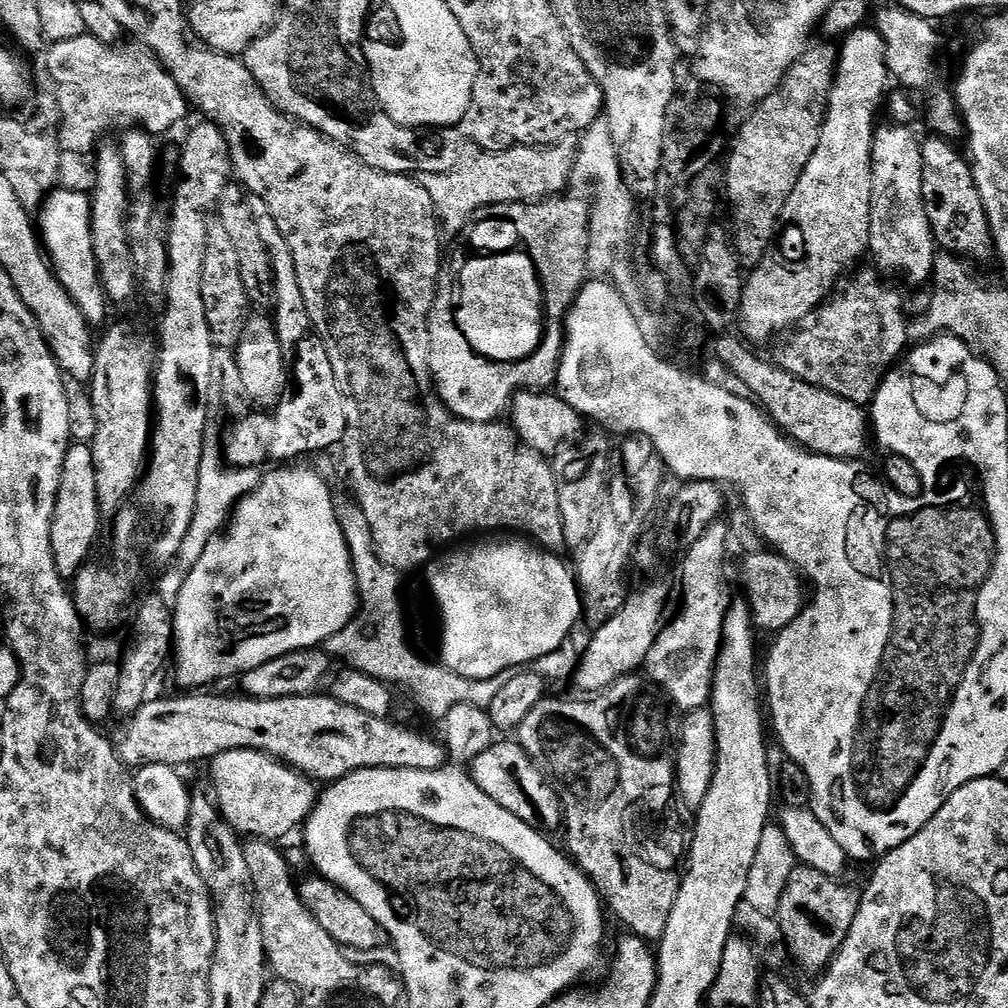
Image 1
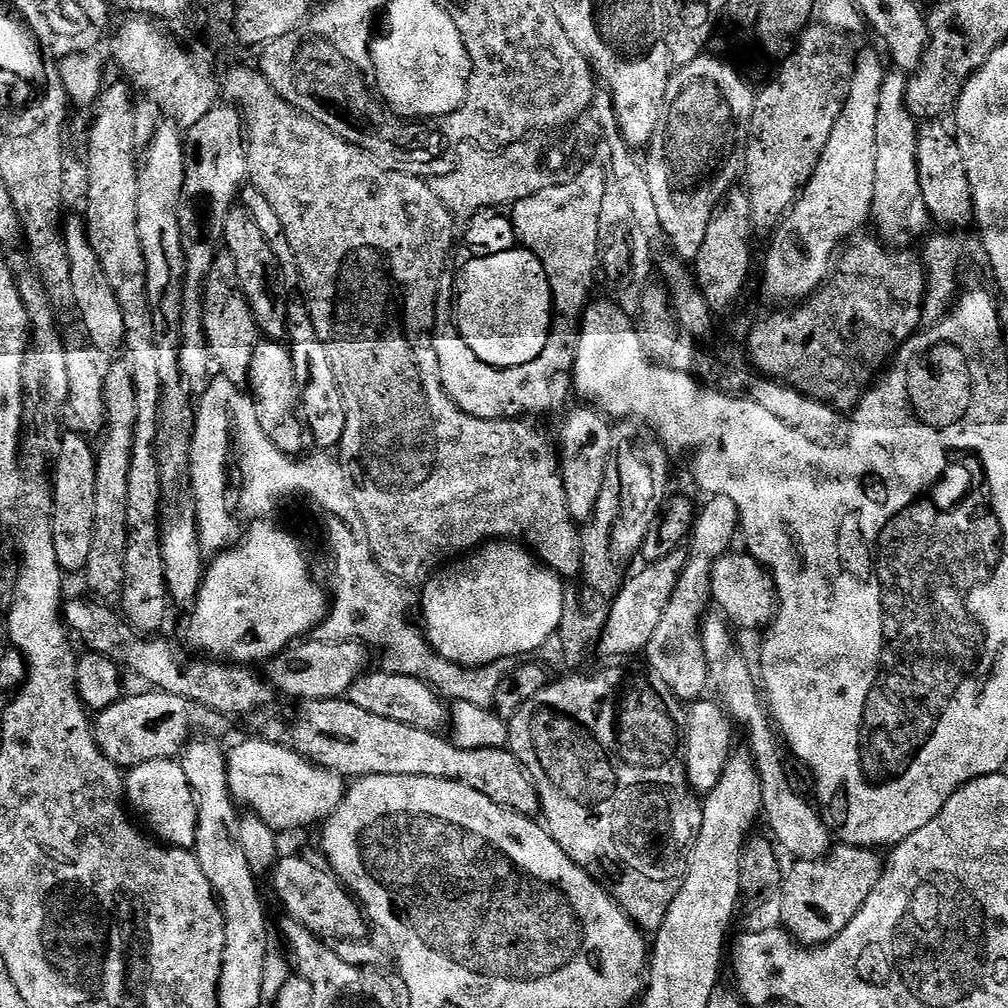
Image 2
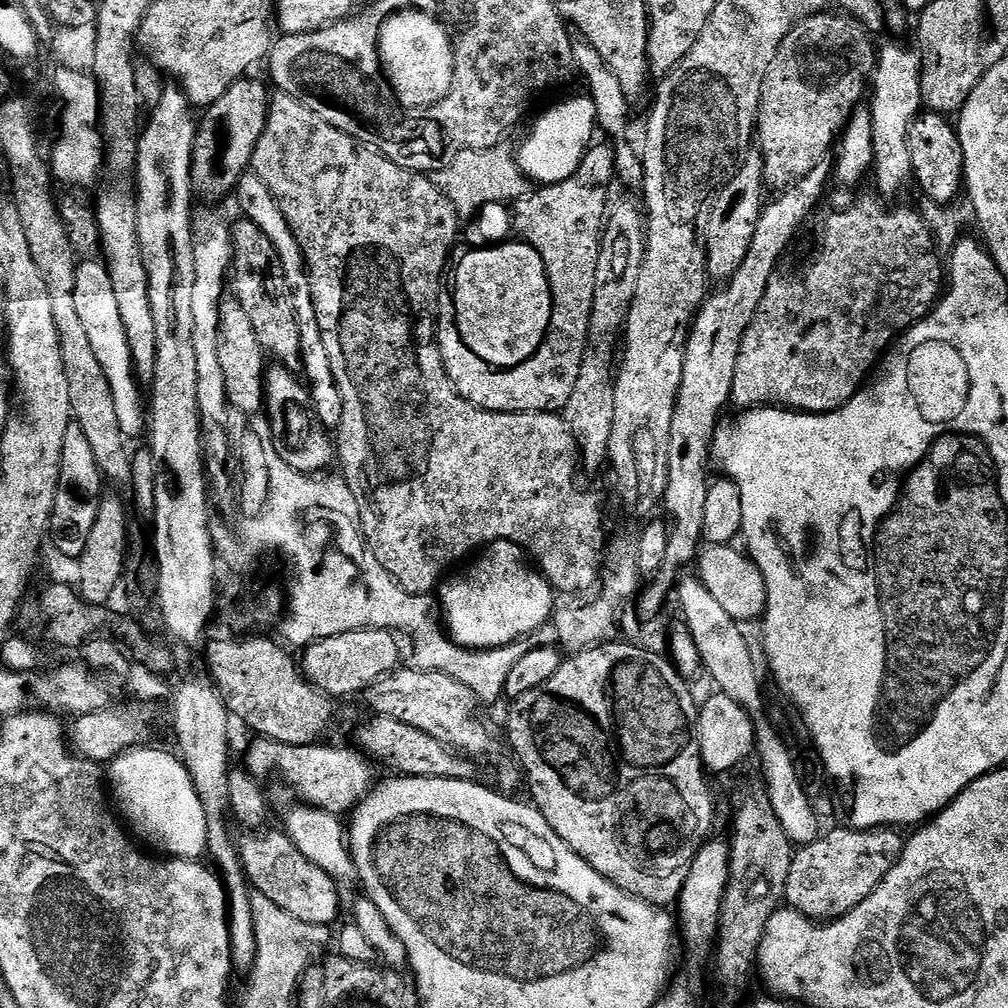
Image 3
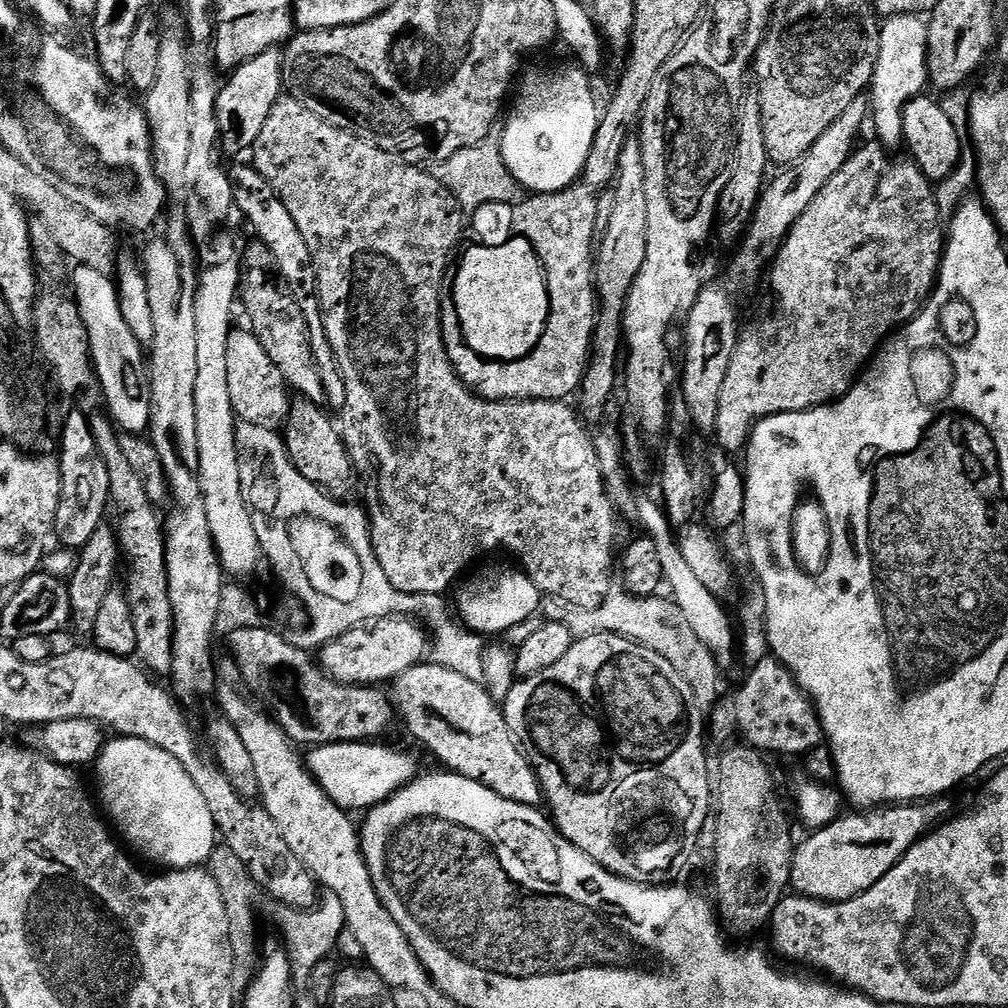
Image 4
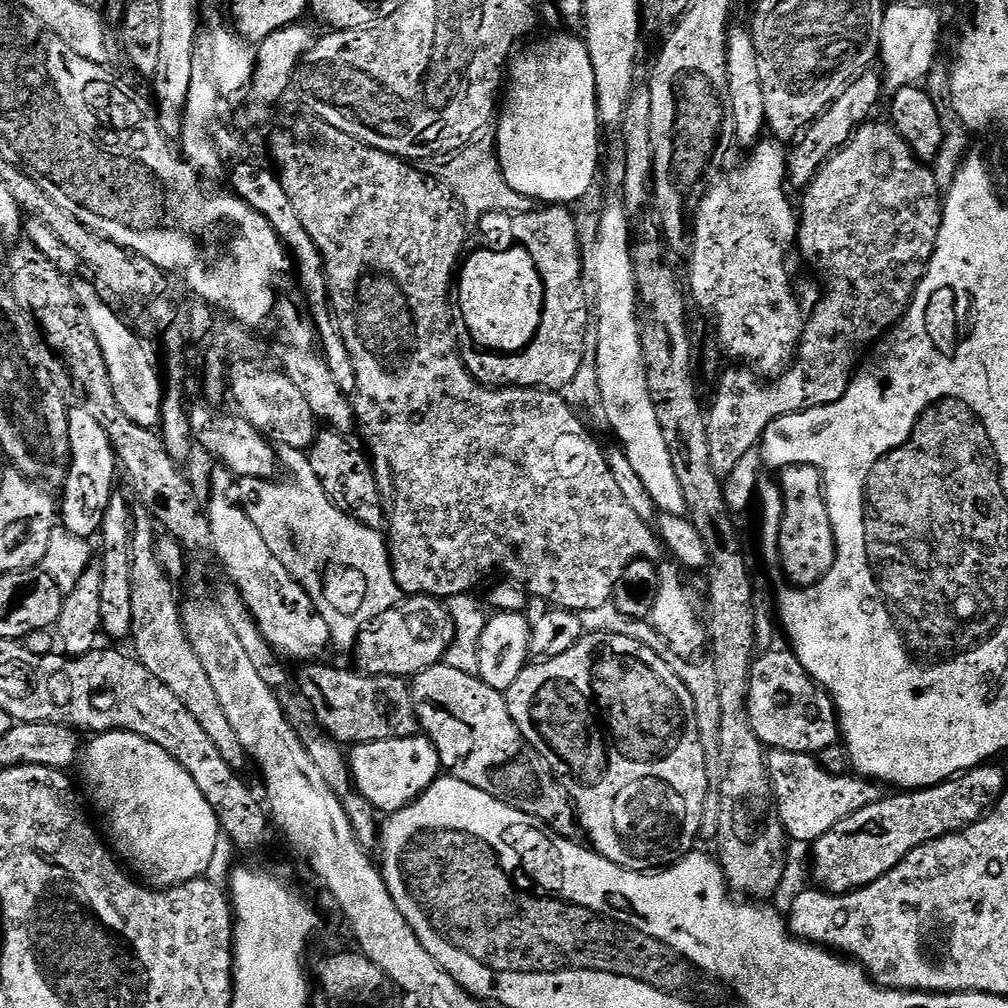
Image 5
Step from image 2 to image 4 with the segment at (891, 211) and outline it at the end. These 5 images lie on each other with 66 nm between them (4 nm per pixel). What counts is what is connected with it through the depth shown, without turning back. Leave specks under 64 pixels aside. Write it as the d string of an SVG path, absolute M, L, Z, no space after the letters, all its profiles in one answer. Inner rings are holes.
M893 14L881 23L878 62L870 85L870 128L872 124L875 139L886 149L904 144L904 107L929 87L927 33L927 23L916 14Z

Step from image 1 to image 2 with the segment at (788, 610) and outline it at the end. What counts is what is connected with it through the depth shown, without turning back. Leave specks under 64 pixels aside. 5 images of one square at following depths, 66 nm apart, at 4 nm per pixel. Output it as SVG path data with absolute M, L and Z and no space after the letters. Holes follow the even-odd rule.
M729 551L712 565L712 594L715 607L717 604L721 608L717 609L737 629L739 629L738 627L767 629L776 619L778 607L776 583L772 581L772 577L764 565L743 551L740 551L741 553L736 551Z

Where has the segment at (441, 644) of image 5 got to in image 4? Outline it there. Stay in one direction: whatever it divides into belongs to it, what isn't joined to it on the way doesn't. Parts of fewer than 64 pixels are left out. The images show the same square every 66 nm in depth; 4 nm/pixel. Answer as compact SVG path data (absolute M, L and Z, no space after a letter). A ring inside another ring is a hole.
M391 615L375 621L371 627L350 627L341 637L319 649L318 663L339 684L384 686L414 665L425 663L429 652L430 636L419 619ZM368 628L372 628L372 632Z

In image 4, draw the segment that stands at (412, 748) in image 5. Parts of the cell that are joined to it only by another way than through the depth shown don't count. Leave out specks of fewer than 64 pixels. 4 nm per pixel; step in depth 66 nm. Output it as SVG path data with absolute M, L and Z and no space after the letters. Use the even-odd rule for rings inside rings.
M384 742L359 744L322 744L311 749L306 756L308 771L315 776L326 795L345 810L364 808L371 810L389 800L399 788L417 779L416 760L408 752L387 748Z

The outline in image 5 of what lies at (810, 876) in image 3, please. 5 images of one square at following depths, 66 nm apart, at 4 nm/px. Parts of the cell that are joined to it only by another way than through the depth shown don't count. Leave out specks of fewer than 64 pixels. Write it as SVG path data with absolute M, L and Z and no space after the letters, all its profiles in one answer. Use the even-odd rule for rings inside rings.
M989 762L929 788L885 795L878 803L838 822L834 830L822 834L822 838L811 845L812 876L817 880L813 881L823 891L833 894L854 892L873 884L879 876L894 870L894 866L901 864L918 846L978 822L992 811L997 798L1005 791L1003 770L996 762Z

